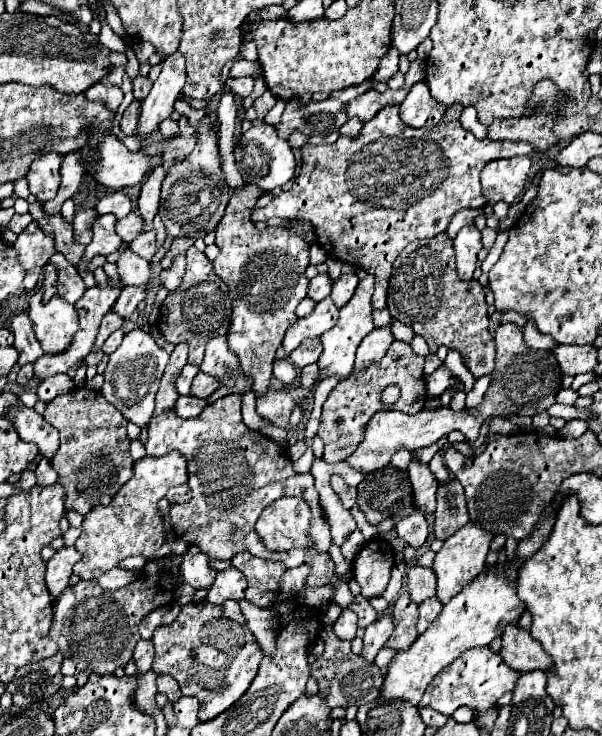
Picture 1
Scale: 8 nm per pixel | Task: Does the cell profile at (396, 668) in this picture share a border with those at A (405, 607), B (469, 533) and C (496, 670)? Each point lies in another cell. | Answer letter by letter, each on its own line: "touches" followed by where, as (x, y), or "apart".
A: touches (410, 645)
B: touches (464, 588)
C: touches (445, 668)

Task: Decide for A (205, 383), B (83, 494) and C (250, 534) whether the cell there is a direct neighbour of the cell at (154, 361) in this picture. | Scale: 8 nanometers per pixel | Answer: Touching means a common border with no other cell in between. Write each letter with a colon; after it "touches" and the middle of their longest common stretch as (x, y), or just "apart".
A: apart
B: touches (113, 405)
C: touches (157, 390)

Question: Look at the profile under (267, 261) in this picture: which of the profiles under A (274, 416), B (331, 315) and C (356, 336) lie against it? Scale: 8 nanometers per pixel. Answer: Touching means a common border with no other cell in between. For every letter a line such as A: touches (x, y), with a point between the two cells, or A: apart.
A: touches (264, 393)
B: touches (287, 330)
C: apart

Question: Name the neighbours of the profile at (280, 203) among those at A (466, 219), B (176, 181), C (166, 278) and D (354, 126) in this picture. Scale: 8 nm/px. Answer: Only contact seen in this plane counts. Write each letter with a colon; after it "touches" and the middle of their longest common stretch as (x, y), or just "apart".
A: touches (458, 211)
B: apart
C: apart
D: touches (355, 136)

